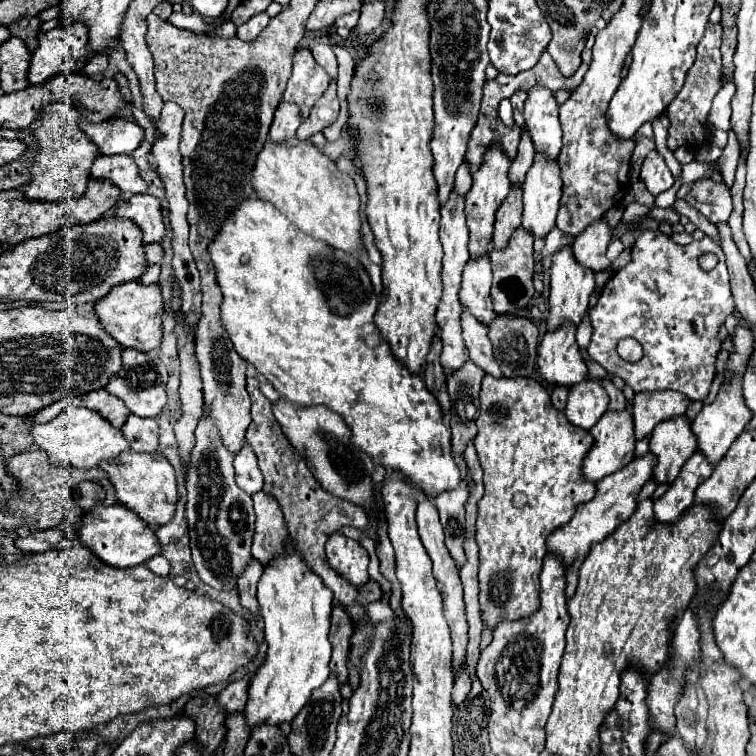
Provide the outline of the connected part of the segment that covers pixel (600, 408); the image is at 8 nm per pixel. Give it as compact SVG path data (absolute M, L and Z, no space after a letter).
M585 379L579 385L569 387L565 415L573 425L581 429L591 429L599 421L599 417L607 411L607 407L609 395L597 381Z

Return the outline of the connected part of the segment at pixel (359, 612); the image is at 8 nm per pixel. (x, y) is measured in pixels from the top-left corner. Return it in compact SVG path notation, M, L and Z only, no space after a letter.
M247 377L247 391L251 397L251 425L247 429L247 441L251 443L257 459L259 459L259 469L265 477L265 493L275 495L275 499L279 501L289 533L297 539L297 549L303 553L307 565L323 579L323 583L335 593L335 603L341 605L351 619L361 619L353 629L351 635L351 663L355 665L357 671L361 671L363 667L363 659L367 649L371 647L373 639L375 639L375 631L377 625L375 621L369 621L367 617L367 605L359 603L359 587L355 587L353 583L349 583L347 579L339 577L339 573L335 569L331 569L331 565L327 563L325 557L325 541L327 537L341 529L344 526L353 526L358 529L364 529L369 525L369 519L365 515L365 511L349 501L339 501L337 497L331 497L331 493L327 493L319 481L313 477L313 473L307 467L307 461L299 455L299 451L295 447L291 447L289 439L283 437L281 425L275 421L273 417L273 405L271 401L261 393L259 389L259 381L255 377Z

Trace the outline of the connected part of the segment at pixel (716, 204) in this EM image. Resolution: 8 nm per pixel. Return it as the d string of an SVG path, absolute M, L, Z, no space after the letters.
M711 179L695 181L691 193L685 199L695 209L699 209L711 223L727 221L733 211L731 187L727 187L725 183L715 183Z

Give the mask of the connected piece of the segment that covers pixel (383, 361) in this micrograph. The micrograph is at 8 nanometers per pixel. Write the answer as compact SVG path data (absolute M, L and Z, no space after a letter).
M247 199L243 201L243 205L239 205L231 217L225 221L225 225L221 227L219 235L215 237L215 241L209 247L211 259L215 263L217 269L217 281L219 287L223 291L223 303L221 303L221 321L223 327L227 329L237 353L249 361L261 375L267 377L267 381L275 387L275 391L289 399L291 403L297 403L301 407L313 407L313 405L325 405L331 411L339 413L345 421L345 425L351 429L351 443L361 449L363 453L367 453L375 463L383 465L385 469L397 471L405 477L405 481L411 487L421 489L429 499L435 499L439 493L443 491L451 491L457 489L461 485L461 471L453 459L453 451L451 451L451 433L449 427L443 423L443 411L439 407L439 401L435 399L435 395L425 387L423 377L417 373L411 373L391 351L389 341L379 333L377 325L375 325L375 311L377 311L377 295L373 291L369 273L365 271L365 267L351 255L347 253L339 253L337 249L327 249L327 245L315 241L313 237L307 237L303 231L295 229L295 225L291 225L291 221L287 221L287 217L283 217L283 213L279 213L271 203L261 201L261 199Z

